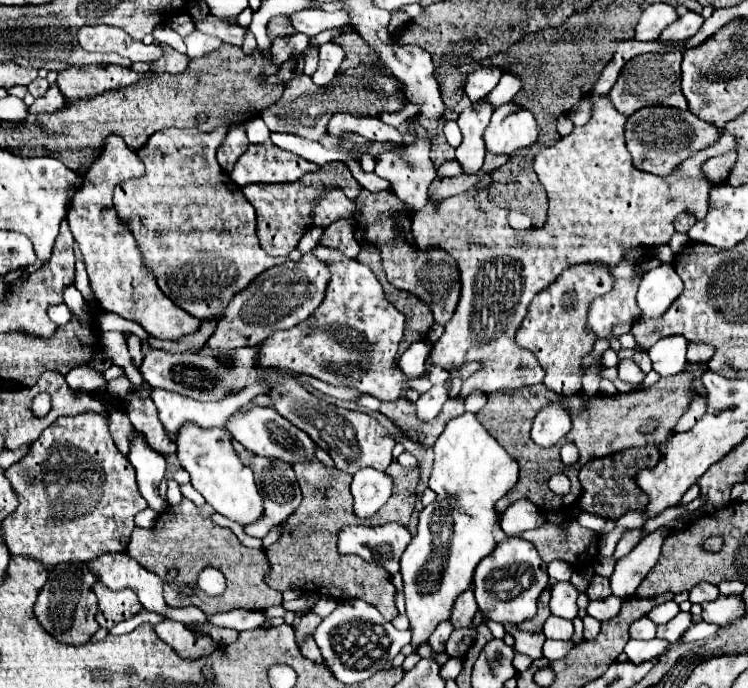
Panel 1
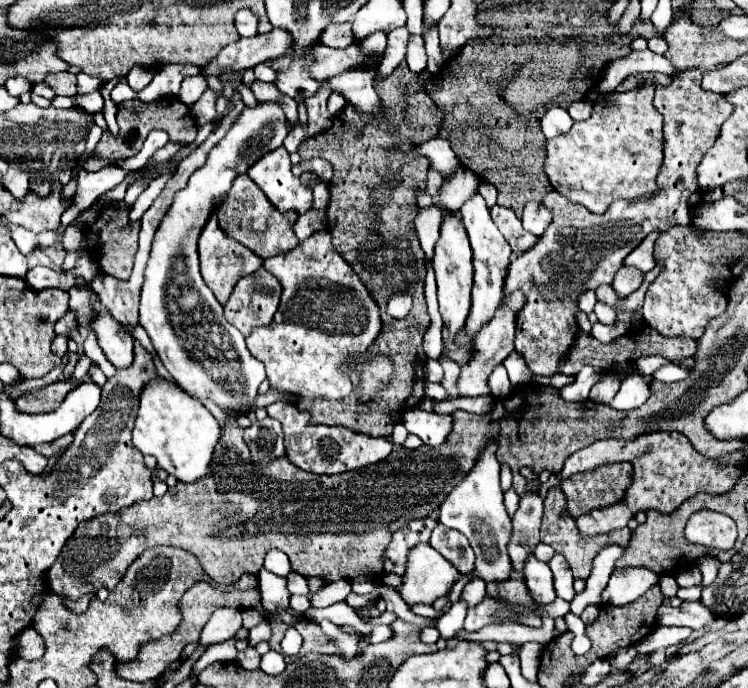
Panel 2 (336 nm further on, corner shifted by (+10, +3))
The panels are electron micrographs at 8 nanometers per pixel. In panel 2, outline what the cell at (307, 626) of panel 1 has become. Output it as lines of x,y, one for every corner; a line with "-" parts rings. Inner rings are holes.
337,580
337,582
325,586
323,590
319,590
315,596
311,596
311,606
313,608
327,608
335,602
345,600
349,592
351,592
351,582
349,580

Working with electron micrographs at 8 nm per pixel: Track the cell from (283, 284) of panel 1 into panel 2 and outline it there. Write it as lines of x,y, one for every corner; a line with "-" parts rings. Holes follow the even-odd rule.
259,268
257,272
243,276
235,290
225,304
225,318
243,334
249,336
249,332
255,326
267,326
273,320
273,314
277,312
281,298
281,284
279,280
269,274
265,268

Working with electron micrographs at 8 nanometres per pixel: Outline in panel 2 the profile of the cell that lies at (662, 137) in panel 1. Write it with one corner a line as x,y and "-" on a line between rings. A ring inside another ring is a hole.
643,86
643,88
637,88
637,90
629,90
629,92
623,92
623,94
617,94
617,92
611,92
611,94
601,94
599,100
595,102
593,106
593,116
585,122
575,122
570,131
557,138
553,138
547,142
547,162
545,162
545,172
551,180
551,186
565,198
569,198
571,202
577,202
577,204
583,204
589,212
595,212
595,214
603,214
611,202
623,198
623,200
635,200
635,198
641,198
641,196
647,196
647,194
653,194
657,190
657,174
663,166
663,120
661,120
661,114
655,110
653,106
653,94
655,94
655,86

